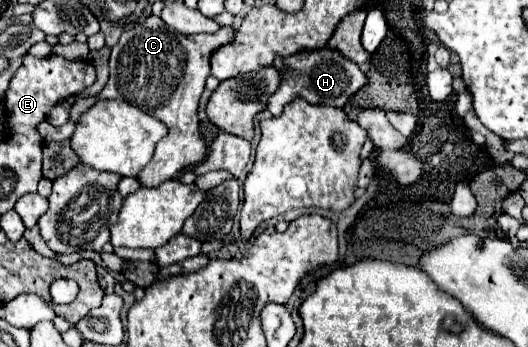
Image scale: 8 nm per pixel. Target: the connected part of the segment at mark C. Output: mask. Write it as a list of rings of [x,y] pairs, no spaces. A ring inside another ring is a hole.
[[[150,16],[142,24],[134,26],[132,30],[120,36],[118,44],[112,48],[110,54],[108,84],[98,96],[78,98],[72,106],[70,118],[78,120],[78,116],[86,112],[94,102],[106,98],[122,98],[144,112],[152,112],[152,116],[162,120],[170,132],[156,144],[152,160],[136,178],[142,188],[160,186],[168,178],[174,178],[180,170],[186,170],[188,166],[192,168],[202,162],[204,154],[208,152],[206,140],[200,134],[198,100],[204,90],[204,82],[210,76],[212,52],[232,42],[232,36],[236,36],[236,30],[232,26],[222,26],[214,34],[184,36],[170,30],[162,22],[162,18]]]

